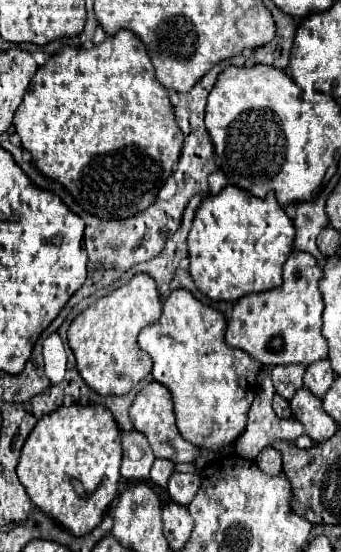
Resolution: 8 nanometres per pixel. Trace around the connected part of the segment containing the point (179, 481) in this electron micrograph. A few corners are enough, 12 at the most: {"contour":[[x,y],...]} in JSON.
{"contour":[[172,473],[172,501],[188,505],[200,487],[198,473]]}

